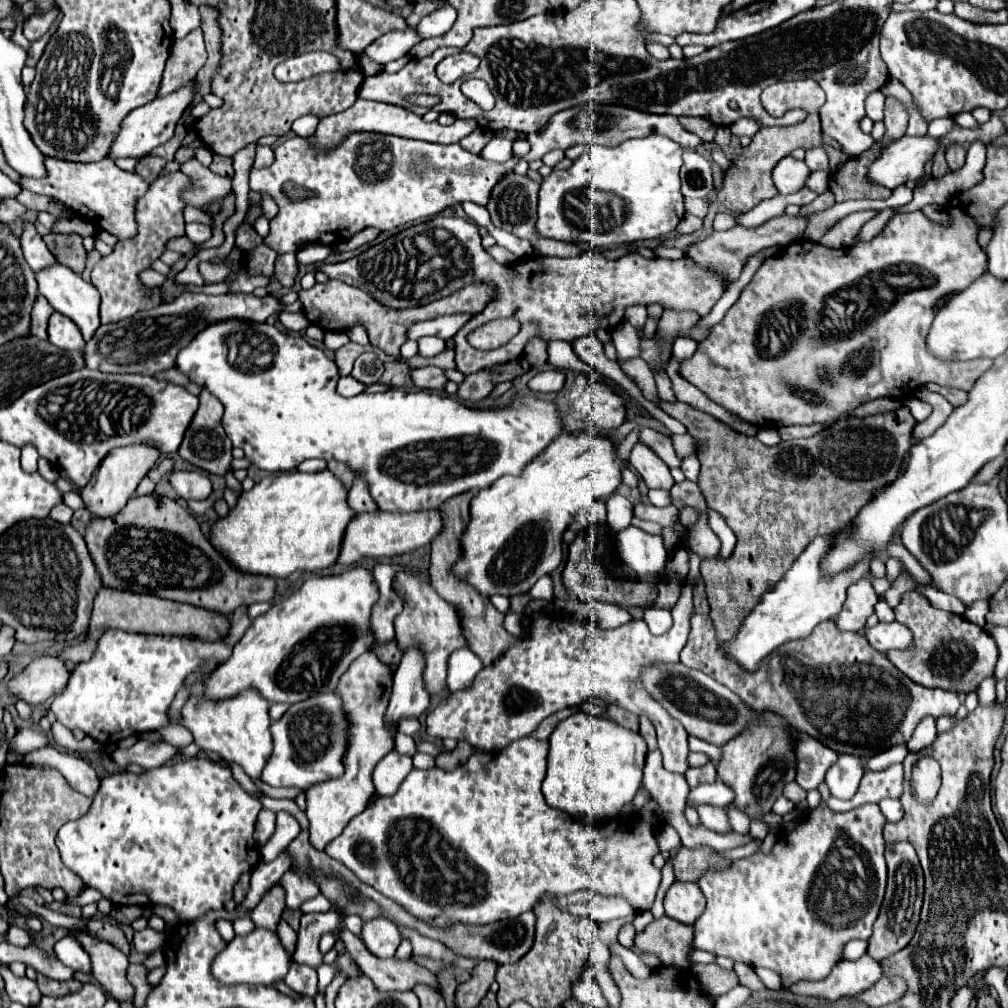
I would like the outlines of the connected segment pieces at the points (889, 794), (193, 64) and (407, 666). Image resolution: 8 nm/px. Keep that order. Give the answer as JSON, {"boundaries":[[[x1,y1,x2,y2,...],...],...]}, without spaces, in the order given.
{"boundaries":[[[892,764,882,772,866,770,860,782,858,792,850,800,830,798,828,806,834,812,848,812,862,804,878,804,884,798,900,798,902,796,902,782,904,782,904,768,902,764]],[[196,28,186,38,174,42,170,58,166,62,158,96,174,92,178,86,182,86,182,82,190,80,204,66,204,62,206,62,204,38,202,38,202,30]],[[418,646,404,652,400,666,394,672,394,688,386,714,388,722,398,722,406,716,418,718,428,710,430,694,424,686,424,666,426,658]]]}

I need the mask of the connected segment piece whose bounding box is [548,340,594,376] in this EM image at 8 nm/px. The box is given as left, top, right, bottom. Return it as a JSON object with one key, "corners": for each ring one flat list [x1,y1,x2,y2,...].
{"corners":[[556,340,556,346,548,346,548,362,556,368,570,368,574,372,584,372,588,376,592,376,594,372,586,362,582,362,574,354,570,342,564,342,564,340]]}

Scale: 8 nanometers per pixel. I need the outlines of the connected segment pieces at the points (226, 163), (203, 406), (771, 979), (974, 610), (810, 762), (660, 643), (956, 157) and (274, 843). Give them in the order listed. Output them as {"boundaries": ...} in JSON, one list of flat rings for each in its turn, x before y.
{"boundaries":[[[214,154,214,162,212,162,210,170,216,172,216,174,222,174,222,176,232,178,232,176,234,176,234,170,232,170,232,158,226,158,226,156,220,156,220,154]],[[202,390,198,414,194,416,194,422,188,426,184,440,180,444,180,450,178,450,178,454,186,462,190,462,210,474,218,474,218,476,224,476,226,472,232,470,232,442,226,438,224,428,220,424,222,412,224,412,224,406,218,402,218,398,214,398,208,390]],[[754,968,754,972,756,972,758,978,764,982,766,988,772,988,772,990,780,988,780,978,778,978,778,974,774,974,772,970,766,970,766,968]],[[978,600,978,602,974,602,970,608,966,608,966,612,964,612,964,618,966,620,970,620,970,622,974,622,976,626,980,626,980,628,984,628,984,616,986,616,986,612,988,612,988,600]],[[798,732,796,734,796,762,798,762,798,774,796,782,804,790,818,788,818,784,825,779,828,766,832,766,838,758,838,752,822,746,816,738,810,738,808,734]],[[686,580,686,584,682,586,682,596,680,596,678,604,672,610,674,624,662,636,650,634,644,620,630,620,624,626,618,626,614,630,602,630,594,622,588,622,586,626,580,626,580,624,564,620,564,618,560,618,556,614,534,614,530,624,528,624,528,632,518,642,514,642,514,646,510,646,510,650,506,650,502,654,502,658,494,660,490,666,484,666,476,674,474,682,468,688,448,694,428,714,426,732,430,736,434,736,434,738,466,740,472,746,478,746,478,748,484,748,484,750,502,750,510,742,528,736,550,714,554,714,558,710,564,710,564,708,570,708,570,706,578,706,578,704,586,702,588,698,598,696,606,704,616,704,616,706,622,706,628,712,648,716,650,722,656,728,656,734,658,734,658,748,662,752,664,768,668,772,684,774,686,768,688,768,686,756,690,752,688,750,688,734,682,728,682,724,678,720,674,720,646,692,646,688,642,684,642,670,652,666,654,662,662,662,662,664,678,662,680,650,684,648,684,644,688,640,692,610,694,610,694,606,692,606,692,582]],[[954,144,946,150,946,160,948,160,948,166,950,166,952,172,960,170,964,166,964,160,966,160,966,150,962,146]],[[278,812,276,832,274,832,274,836,260,848,262,862,274,860,298,834,300,834,300,826,296,824,296,820,294,820,288,812]]]}

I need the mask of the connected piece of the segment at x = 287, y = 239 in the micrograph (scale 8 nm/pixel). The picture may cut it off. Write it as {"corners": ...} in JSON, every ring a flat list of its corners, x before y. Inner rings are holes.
{"corners":[[354,134,346,140,346,146,340,146,330,154,330,158,322,158,322,154,310,154,306,146,302,146,302,138,294,136,284,140,276,148,276,162,268,168,256,170,252,168,250,174,250,188,254,192,268,192,274,202,278,204,278,214,270,222,270,234,264,238,264,244,276,250,278,254,284,252,298,252,304,244,342,244,348,242,356,232,374,226,384,230,392,230,404,226,408,222,416,222,422,218,432,218,440,214,444,208,462,204,462,202,476,202,486,204,490,198,490,190,494,182,498,182,500,174,510,172,516,164,516,158,508,160,506,164,494,164,482,160,478,154,466,152,460,144,432,144,420,140,404,140,384,134],[296,182,304,188,312,188,316,196,306,198,302,202,292,202,284,196,282,184]]}

